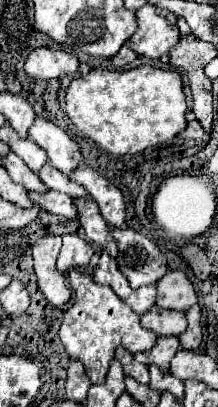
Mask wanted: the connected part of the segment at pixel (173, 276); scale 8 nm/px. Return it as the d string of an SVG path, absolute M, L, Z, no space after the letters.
M168 270L156 284L158 296L156 304L168 310L186 312L192 304L196 304L196 292L192 282L182 270Z

